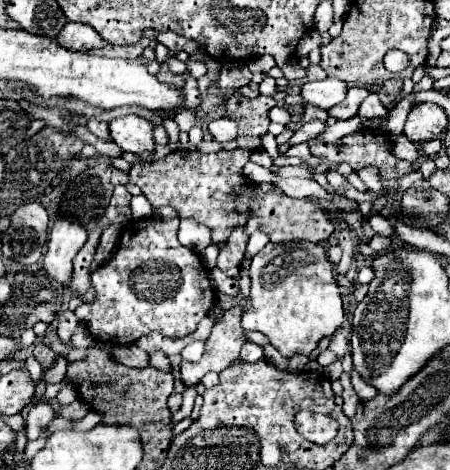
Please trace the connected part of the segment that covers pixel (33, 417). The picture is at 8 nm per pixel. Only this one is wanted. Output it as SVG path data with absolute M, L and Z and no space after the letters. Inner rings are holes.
M38 401L38 403L30 409L30 413L28 413L28 419L26 419L26 437L28 437L30 441L38 439L38 437L46 431L48 423L50 423L54 417L56 417L56 413L54 413L54 409L50 407L50 403Z

